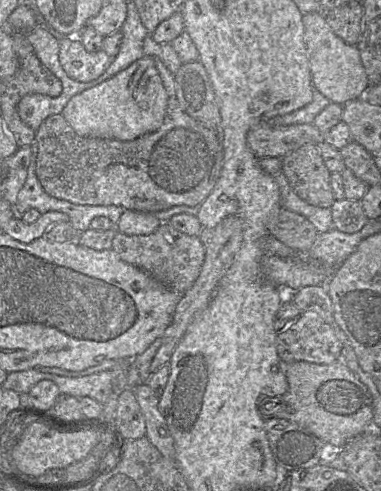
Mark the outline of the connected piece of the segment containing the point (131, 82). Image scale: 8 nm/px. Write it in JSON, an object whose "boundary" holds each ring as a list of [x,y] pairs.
{"boundary":[[[144,55],[111,78],[74,95],[61,115],[79,136],[132,141],[160,128],[168,98],[153,56]]]}

